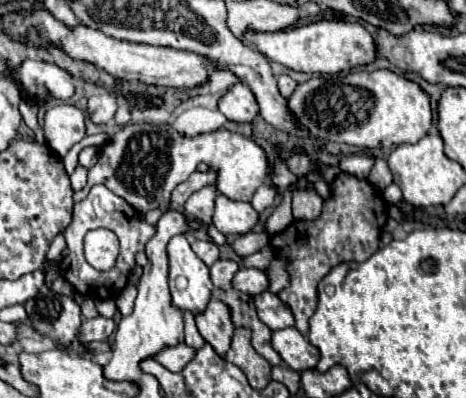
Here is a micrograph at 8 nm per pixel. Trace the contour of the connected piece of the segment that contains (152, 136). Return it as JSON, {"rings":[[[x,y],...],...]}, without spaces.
{"rings":[[[126,124],[100,148],[98,162],[88,170],[88,182],[74,194],[74,200],[84,200],[94,184],[104,184],[138,210],[166,210],[170,208],[170,192],[184,182],[200,162],[216,172],[216,188],[232,200],[250,202],[256,188],[268,178],[266,152],[252,138],[242,134],[216,130],[198,136],[182,136],[168,124]]]}

